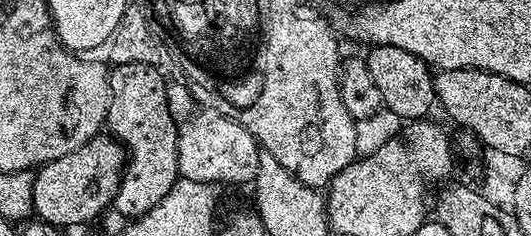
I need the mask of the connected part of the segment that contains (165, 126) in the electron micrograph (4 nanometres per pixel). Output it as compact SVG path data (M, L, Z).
M127 62L110 72L109 86L113 97L109 101L107 129L125 146L126 154L135 147L137 157L145 157L157 171L157 177L171 184L179 179L176 159L177 127L168 107L167 81L161 78L162 70L156 65Z

